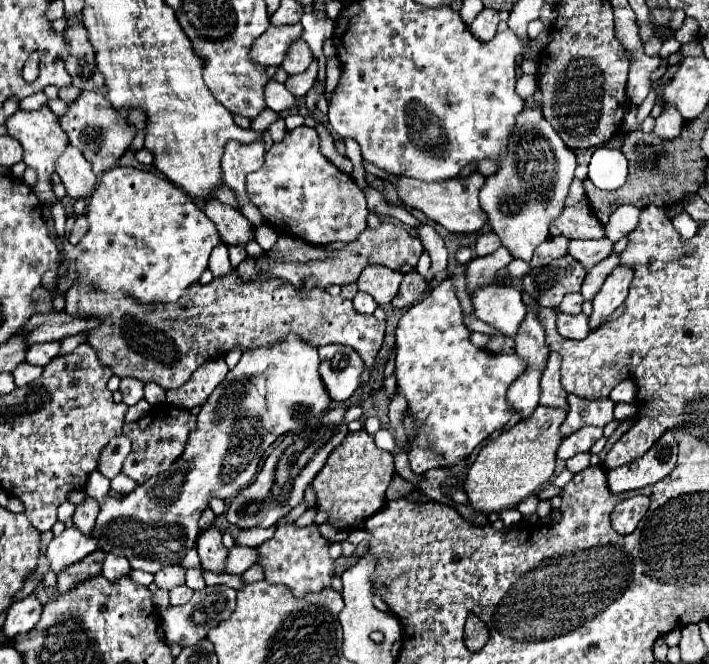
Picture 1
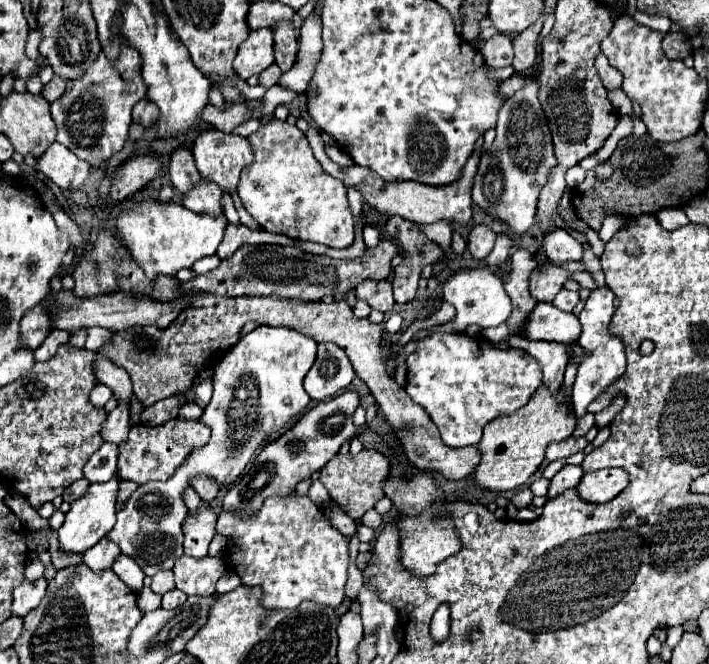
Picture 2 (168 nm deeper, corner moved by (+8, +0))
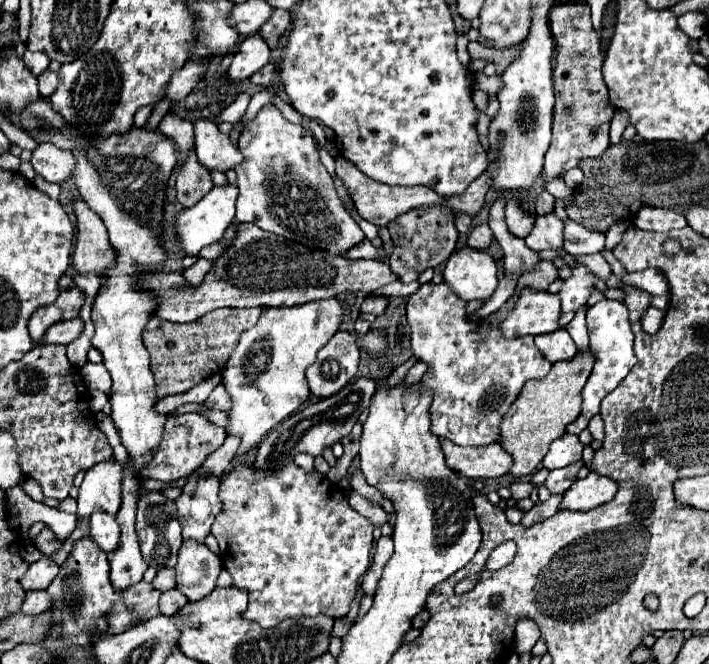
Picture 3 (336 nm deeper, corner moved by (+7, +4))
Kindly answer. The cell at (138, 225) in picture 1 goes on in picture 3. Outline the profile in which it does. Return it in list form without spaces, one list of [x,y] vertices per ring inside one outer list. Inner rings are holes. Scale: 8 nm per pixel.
[[[225,184],[225,186],[213,186],[213,190],[201,200],[197,202],[193,208],[187,208],[183,210],[179,216],[177,216],[177,232],[179,232],[179,240],[181,240],[181,246],[187,254],[191,256],[197,256],[199,250],[203,246],[209,246],[213,242],[217,242],[223,232],[227,230],[227,226],[233,222],[235,218],[235,202],[237,202],[237,186],[233,184]]]

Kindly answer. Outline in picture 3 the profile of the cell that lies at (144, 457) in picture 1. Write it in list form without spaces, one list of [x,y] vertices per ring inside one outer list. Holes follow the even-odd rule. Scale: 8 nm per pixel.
[[[175,414],[169,416],[167,424],[165,424],[165,434],[163,434],[163,442],[161,448],[155,452],[153,460],[145,466],[145,476],[153,478],[153,480],[161,480],[161,482],[175,482],[179,478],[187,478],[189,474],[193,474],[203,462],[205,458],[215,452],[217,448],[223,446],[225,442],[225,430],[215,426],[213,422],[209,422],[203,414]]]

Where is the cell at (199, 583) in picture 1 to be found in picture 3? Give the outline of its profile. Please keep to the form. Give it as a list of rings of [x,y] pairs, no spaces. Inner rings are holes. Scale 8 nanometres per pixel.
[[[183,540],[177,560],[177,590],[181,590],[191,602],[213,592],[221,570],[221,558],[215,556],[205,544]]]

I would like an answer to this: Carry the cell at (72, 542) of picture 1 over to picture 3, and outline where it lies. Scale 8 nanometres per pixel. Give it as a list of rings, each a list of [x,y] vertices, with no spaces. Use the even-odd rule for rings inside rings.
[[[105,460],[85,472],[85,480],[79,488],[79,510],[81,518],[89,518],[93,508],[103,508],[109,514],[117,514],[121,508],[121,478],[123,466],[117,460]]]

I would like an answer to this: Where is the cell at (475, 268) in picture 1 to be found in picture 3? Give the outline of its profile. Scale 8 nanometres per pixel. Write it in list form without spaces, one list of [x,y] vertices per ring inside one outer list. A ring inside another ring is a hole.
[[[509,200],[509,202],[507,202],[505,218],[507,218],[509,230],[511,230],[515,236],[519,236],[519,238],[525,238],[525,236],[531,232],[533,222],[535,222],[535,214],[529,212],[529,210],[525,210],[519,200]]]

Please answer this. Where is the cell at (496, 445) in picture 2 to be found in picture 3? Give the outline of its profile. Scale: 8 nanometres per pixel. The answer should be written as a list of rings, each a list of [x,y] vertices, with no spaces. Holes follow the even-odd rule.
[[[583,350],[577,352],[571,360],[555,362],[551,372],[541,380],[529,380],[519,398],[513,402],[511,410],[507,412],[505,420],[501,422],[501,446],[513,456],[513,468],[511,474],[515,478],[533,474],[541,460],[545,458],[549,446],[553,440],[557,440],[561,434],[565,434],[567,424],[577,420],[581,414],[581,390],[591,374],[593,368],[593,352]]]

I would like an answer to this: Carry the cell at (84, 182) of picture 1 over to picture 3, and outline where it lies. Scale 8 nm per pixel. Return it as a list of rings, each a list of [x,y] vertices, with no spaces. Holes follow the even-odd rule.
[[[39,144],[33,150],[31,164],[39,176],[43,176],[47,182],[63,182],[73,172],[73,154],[59,150],[53,144]]]

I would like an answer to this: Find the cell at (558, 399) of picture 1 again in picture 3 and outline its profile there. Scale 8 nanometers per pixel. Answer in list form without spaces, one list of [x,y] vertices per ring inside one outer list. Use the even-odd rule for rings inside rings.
[[[565,328],[535,336],[535,344],[549,360],[569,360],[577,354],[577,346]]]

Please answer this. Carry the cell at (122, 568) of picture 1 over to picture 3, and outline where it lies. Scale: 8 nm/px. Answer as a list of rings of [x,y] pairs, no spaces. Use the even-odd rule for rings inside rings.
[[[95,508],[93,516],[91,516],[91,538],[105,552],[111,552],[113,548],[117,548],[117,540],[119,540],[117,518],[109,516],[101,508]]]

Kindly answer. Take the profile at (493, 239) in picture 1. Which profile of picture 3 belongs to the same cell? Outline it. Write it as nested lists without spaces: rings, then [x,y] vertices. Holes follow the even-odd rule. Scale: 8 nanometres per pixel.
[[[487,224],[475,226],[467,236],[467,244],[471,248],[477,248],[477,250],[487,250],[491,240],[493,240],[493,232],[491,232],[491,228]]]

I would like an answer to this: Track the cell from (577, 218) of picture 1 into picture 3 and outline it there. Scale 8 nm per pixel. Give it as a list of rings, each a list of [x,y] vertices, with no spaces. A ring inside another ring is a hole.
[[[561,2],[551,10],[551,32],[555,40],[555,110],[553,110],[553,140],[545,154],[547,180],[561,176],[563,164],[572,158],[597,158],[609,148],[609,124],[615,110],[607,100],[603,82],[603,56],[599,36],[591,24],[591,10],[585,2]]]

